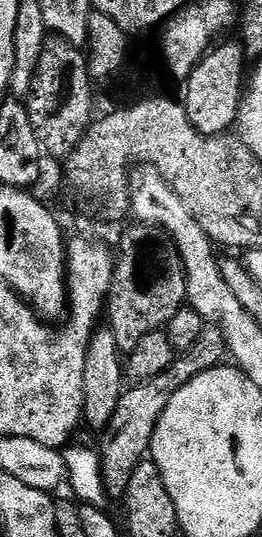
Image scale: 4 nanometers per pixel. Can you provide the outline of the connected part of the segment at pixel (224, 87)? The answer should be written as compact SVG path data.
M239 41L222 42L213 45L197 66L186 75L188 99L183 99L182 105L188 111L188 119L193 126L205 136L223 134L233 129L240 110L242 91L246 86L246 55L243 45Z

